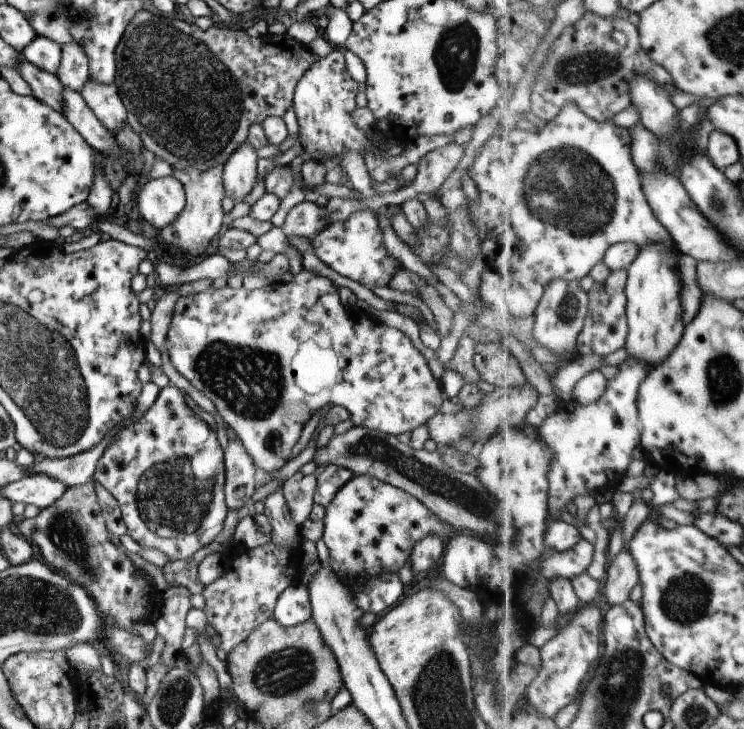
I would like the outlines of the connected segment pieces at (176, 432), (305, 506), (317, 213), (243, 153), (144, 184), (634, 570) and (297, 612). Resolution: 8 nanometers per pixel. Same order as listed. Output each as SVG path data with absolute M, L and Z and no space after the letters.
M167 386L161 389L156 403L146 412L143 418L140 418L134 425L120 428L113 444L107 447L104 455L100 458L98 467L92 477L101 486L104 486L108 493L118 502L123 522L128 528L127 534L137 544L140 544L142 549L158 549L172 561L189 560L200 548L211 544L222 531L224 521L229 512L225 502L225 455L223 454L222 446L218 443L217 434L214 430L187 406L184 395L185 392L179 390L176 386Z
M299 471L288 478L281 488L285 497L289 514L293 524L298 528L308 519L311 509L313 508L313 497L317 488L317 479L310 474L304 476Z
M305 200L301 204L294 206L286 216L286 221L281 227L286 237L307 237L309 240L318 235L321 231L324 231L330 222L327 220L327 211L324 207L320 207L315 201Z
M247 141L226 162L223 169L223 186L226 196L242 199L255 187L257 175L257 150Z
M168 176L153 180L145 178L140 180L140 185L136 189L138 211L142 216L142 222L148 222L160 232L165 227L168 227L182 213L186 203L184 186L174 177Z
M630 548L625 550L613 561L603 582L603 593L611 608L626 603L630 594L638 586L640 581L640 572L638 564L631 554Z
M299 581L278 596L273 618L285 628L307 622L313 616L309 590Z

